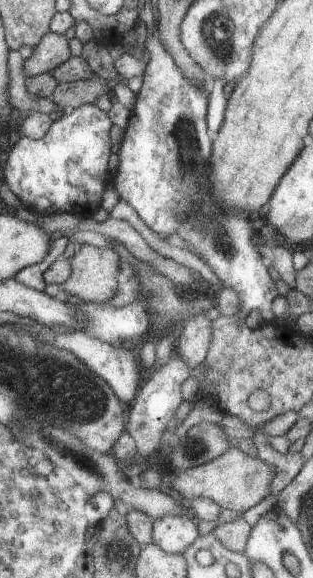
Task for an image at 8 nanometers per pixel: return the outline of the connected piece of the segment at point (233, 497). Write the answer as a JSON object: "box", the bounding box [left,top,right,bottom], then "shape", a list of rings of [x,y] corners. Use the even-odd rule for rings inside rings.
{"box":[171,447,275,514],"shape":[[[230,447],[223,456],[217,457],[214,461],[187,471],[175,472],[171,481],[171,490],[184,501],[193,497],[208,498],[221,508],[243,514],[266,500],[271,493],[271,484],[274,483],[275,476],[274,466],[267,465],[261,458],[249,457],[238,448]]]}

